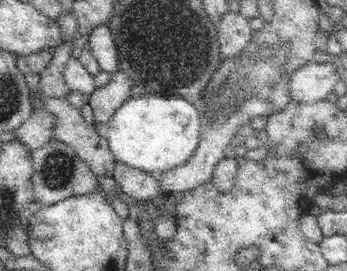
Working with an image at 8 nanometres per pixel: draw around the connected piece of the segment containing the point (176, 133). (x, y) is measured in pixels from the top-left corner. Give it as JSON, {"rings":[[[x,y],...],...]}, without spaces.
{"rings":[[[133,96],[115,111],[108,123],[108,144],[116,162],[147,173],[179,168],[194,157],[199,142],[200,114],[181,96]]]}

